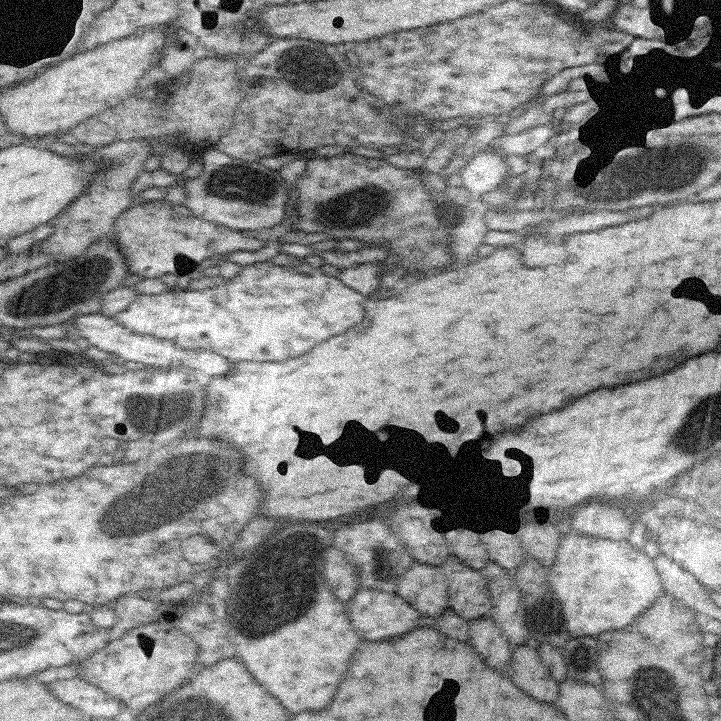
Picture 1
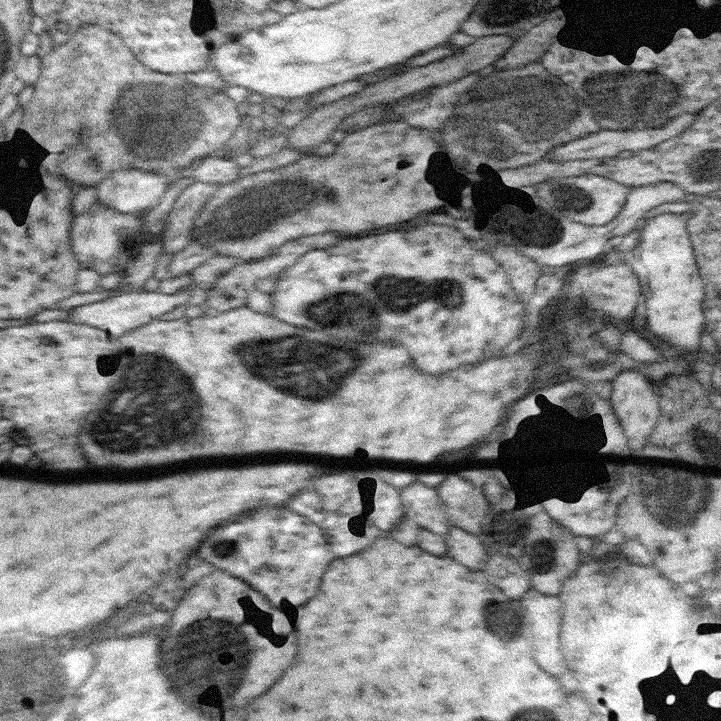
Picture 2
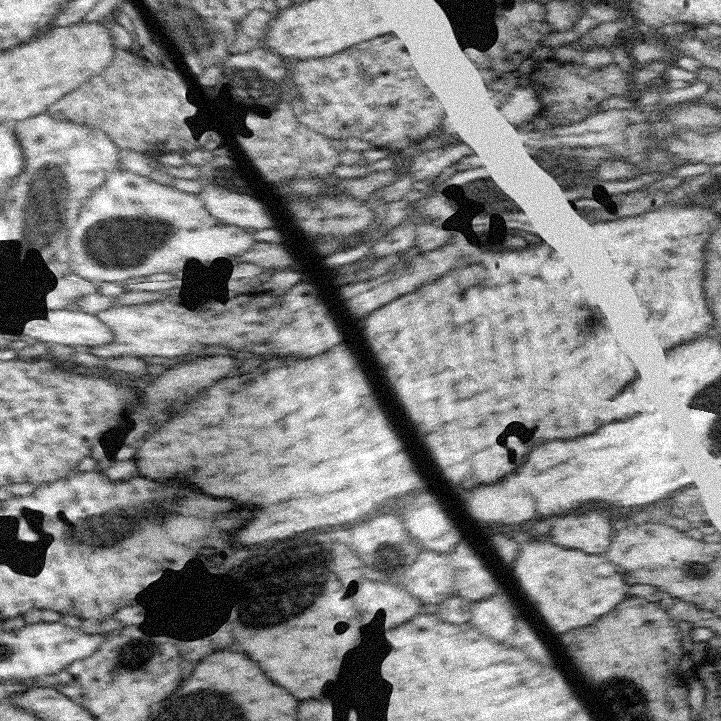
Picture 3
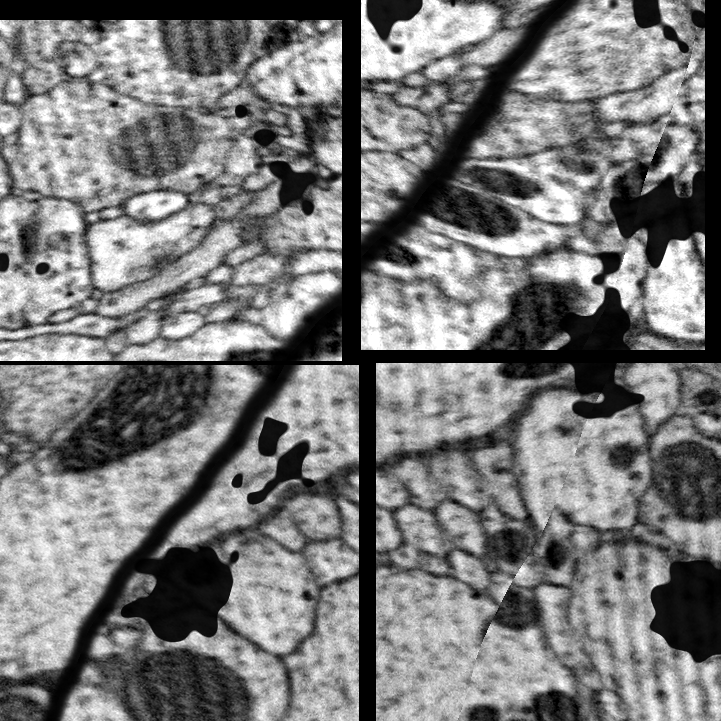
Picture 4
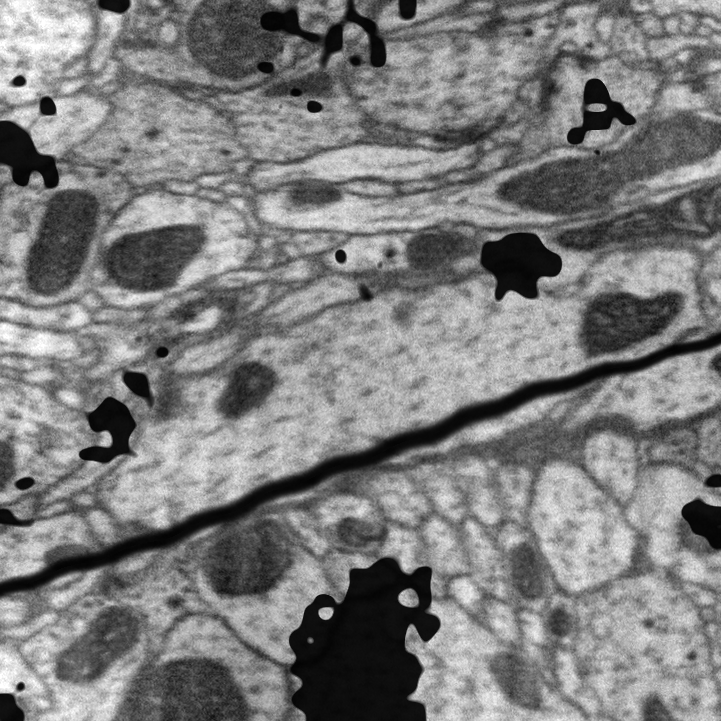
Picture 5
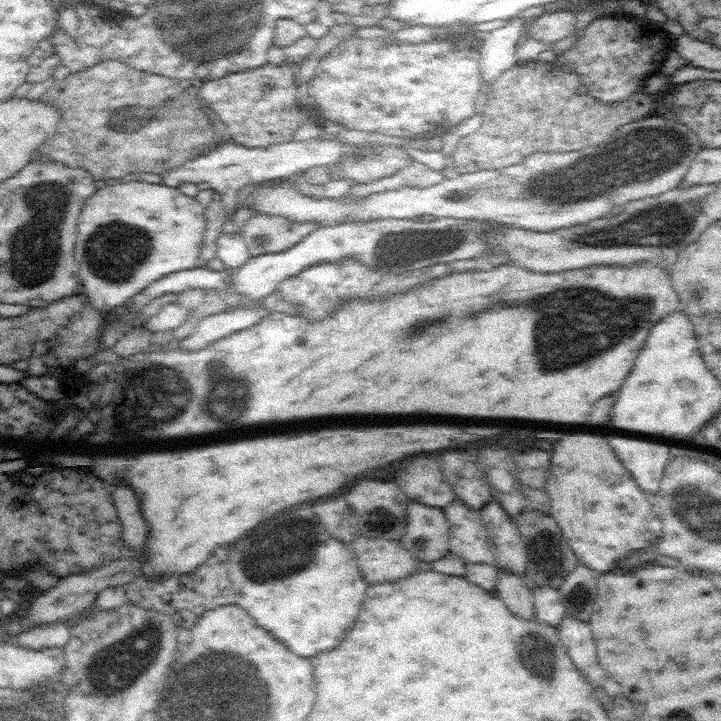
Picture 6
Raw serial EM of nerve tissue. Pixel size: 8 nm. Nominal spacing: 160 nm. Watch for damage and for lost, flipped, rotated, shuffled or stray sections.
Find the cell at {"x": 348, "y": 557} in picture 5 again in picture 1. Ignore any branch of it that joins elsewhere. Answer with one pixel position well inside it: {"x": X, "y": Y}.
{"x": 379, "y": 617}

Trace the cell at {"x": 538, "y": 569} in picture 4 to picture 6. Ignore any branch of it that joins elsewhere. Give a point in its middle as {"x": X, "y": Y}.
{"x": 549, "y": 605}

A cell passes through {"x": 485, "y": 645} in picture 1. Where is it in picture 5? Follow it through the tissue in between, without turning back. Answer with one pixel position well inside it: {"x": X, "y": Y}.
{"x": 465, "y": 592}

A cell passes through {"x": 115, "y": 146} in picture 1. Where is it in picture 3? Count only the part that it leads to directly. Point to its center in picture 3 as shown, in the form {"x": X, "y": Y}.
{"x": 64, "y": 166}

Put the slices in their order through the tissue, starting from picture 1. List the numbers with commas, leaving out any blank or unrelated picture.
1, 3, 5, 6, 4, 2

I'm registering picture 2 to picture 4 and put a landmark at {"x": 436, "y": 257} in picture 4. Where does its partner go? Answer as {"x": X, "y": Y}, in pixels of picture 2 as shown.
{"x": 478, "y": 291}

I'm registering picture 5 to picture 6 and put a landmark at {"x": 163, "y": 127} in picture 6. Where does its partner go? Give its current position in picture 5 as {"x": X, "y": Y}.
{"x": 190, "y": 138}

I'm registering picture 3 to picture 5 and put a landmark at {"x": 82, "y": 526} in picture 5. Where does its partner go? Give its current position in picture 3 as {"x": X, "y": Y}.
{"x": 90, "y": 497}

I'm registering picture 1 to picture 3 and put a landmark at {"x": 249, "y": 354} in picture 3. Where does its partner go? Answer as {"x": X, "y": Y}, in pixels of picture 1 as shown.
{"x": 216, "y": 340}

